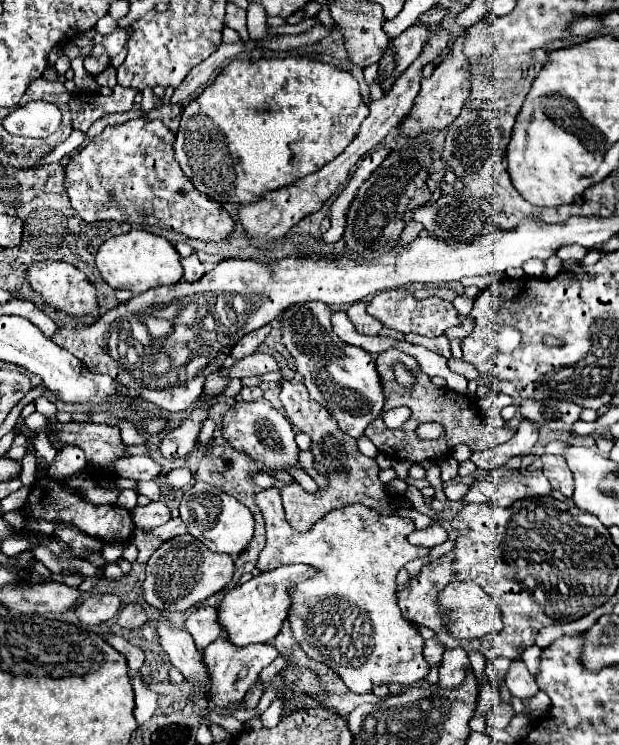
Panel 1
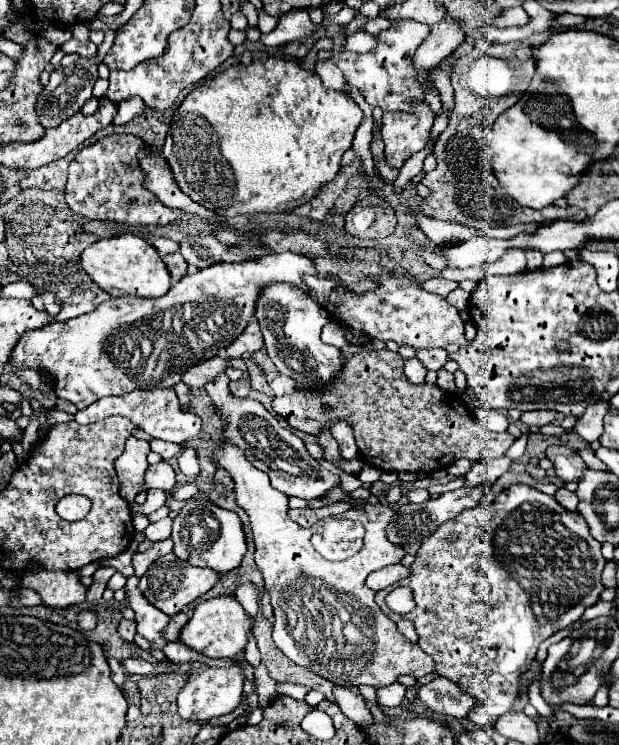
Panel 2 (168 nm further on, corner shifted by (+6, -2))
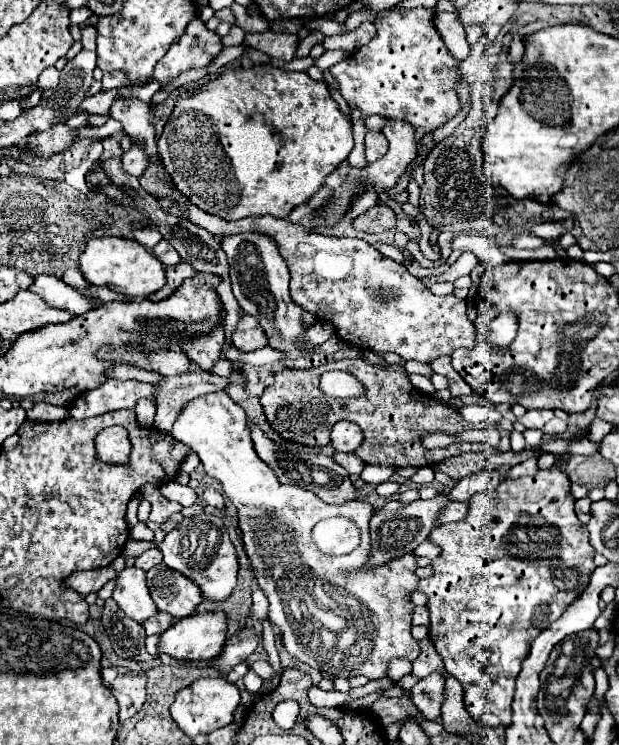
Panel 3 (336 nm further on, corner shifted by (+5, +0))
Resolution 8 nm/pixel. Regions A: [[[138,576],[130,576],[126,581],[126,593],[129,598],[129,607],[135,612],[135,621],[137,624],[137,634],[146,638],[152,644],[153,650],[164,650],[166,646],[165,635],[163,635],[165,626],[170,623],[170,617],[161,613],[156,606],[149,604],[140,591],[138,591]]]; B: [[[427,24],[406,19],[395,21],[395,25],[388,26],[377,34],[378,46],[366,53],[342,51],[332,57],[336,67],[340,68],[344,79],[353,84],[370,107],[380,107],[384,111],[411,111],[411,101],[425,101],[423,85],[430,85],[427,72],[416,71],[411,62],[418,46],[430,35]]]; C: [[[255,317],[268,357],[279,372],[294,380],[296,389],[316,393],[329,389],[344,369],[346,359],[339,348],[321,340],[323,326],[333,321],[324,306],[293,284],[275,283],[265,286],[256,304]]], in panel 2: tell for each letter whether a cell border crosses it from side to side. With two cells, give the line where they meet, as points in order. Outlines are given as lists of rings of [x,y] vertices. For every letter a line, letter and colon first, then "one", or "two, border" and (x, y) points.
A: one
B: one
C: one

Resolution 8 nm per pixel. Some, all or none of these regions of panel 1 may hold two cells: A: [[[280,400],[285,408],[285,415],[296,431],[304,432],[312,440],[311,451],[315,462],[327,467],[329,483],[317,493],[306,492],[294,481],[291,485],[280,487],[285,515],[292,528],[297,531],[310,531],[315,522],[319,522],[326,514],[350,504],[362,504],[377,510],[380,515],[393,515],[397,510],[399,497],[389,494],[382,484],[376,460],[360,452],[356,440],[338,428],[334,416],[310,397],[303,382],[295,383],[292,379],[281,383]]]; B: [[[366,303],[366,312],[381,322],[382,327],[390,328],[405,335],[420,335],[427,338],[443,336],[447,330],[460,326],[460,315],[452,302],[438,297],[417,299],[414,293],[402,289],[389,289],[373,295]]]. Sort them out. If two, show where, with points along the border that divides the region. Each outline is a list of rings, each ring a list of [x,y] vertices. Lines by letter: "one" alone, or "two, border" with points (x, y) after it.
A: one
B: one

